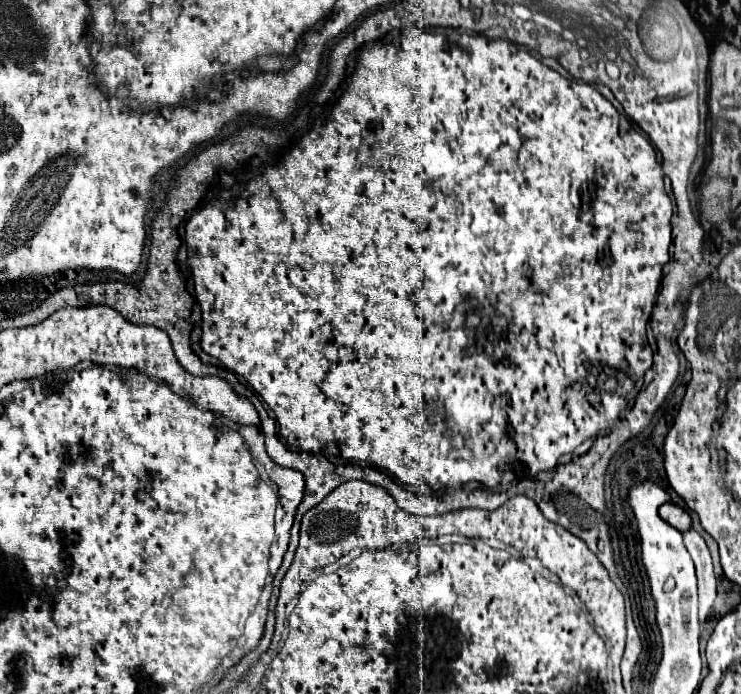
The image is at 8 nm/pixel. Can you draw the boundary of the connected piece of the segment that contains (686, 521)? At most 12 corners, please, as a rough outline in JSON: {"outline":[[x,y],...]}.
{"outline":[[661,505],[659,515],[681,533],[691,529],[691,515],[673,505]]}

